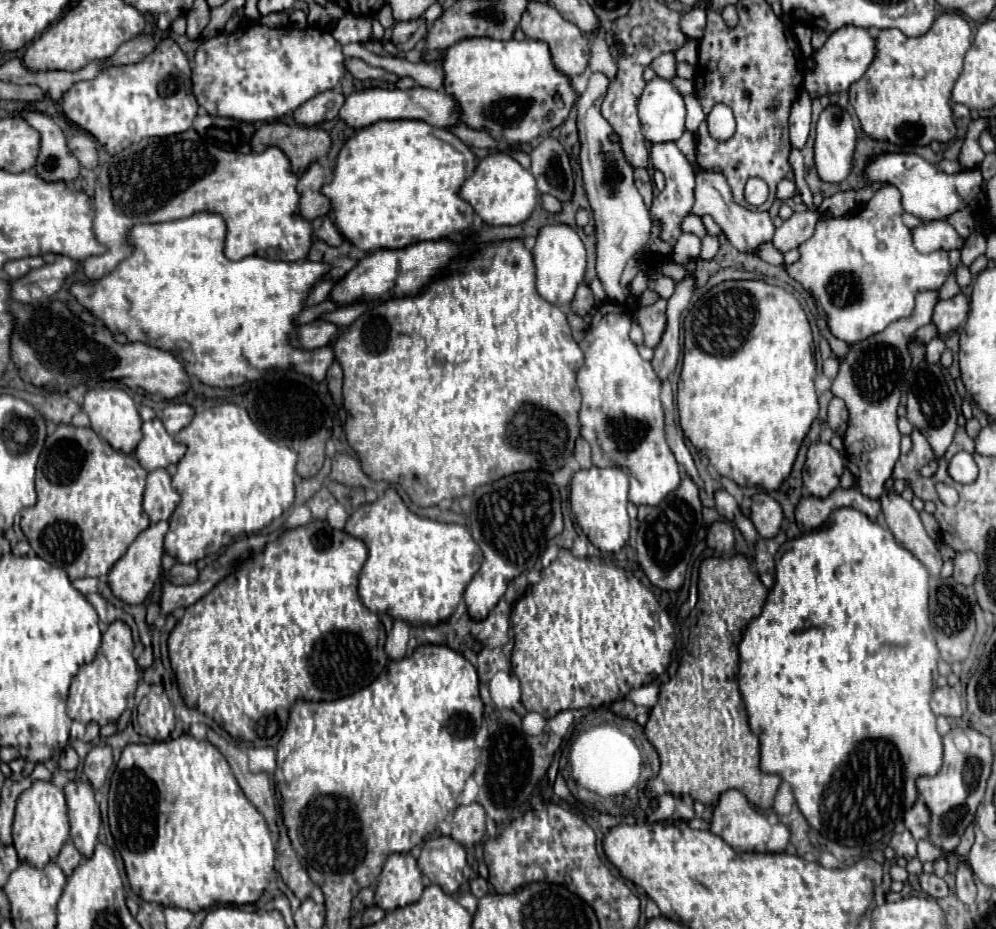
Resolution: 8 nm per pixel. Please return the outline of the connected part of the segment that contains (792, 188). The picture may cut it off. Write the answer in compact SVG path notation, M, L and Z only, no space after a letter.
M784 178L784 180L776 186L776 198L780 198L780 200L792 198L794 192L798 192L798 190L796 190L796 184L794 184L792 180L786 180L786 178Z

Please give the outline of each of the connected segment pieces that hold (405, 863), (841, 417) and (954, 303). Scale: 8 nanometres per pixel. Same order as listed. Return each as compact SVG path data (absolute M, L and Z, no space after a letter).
M392 854L376 884L376 906L386 912L408 906L420 898L422 890L422 874L416 860L410 854Z
M832 398L828 406L828 426L836 434L844 434L848 426L848 408L846 402L840 398Z
M956 294L954 298L950 300L940 300L934 308L934 316L932 316L932 322L938 326L940 334L946 334L946 332L952 332L956 330L968 316L968 310L970 310L970 300L966 294Z

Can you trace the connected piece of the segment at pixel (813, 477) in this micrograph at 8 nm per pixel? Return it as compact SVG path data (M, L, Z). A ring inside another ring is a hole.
M816 442L808 448L804 464L804 486L808 494L816 498L826 498L832 490L840 486L840 476L844 470L844 460L838 450L830 444Z

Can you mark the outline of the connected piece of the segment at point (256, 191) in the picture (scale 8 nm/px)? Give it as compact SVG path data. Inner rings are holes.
M188 130L168 138L144 138L132 148L114 154L108 162L102 164L98 172L96 194L94 194L94 204L96 204L94 234L104 246L108 246L108 252L84 260L86 280L88 284L94 284L96 280L110 274L122 260L126 260L132 254L134 248L128 244L128 234L132 226L178 220L184 216L192 216L196 212L222 214L222 218L228 224L226 256L230 260L242 260L246 256L260 256L268 260L304 260L312 246L312 226L308 220L300 216L300 208L298 208L300 196L296 184L298 184L298 176L292 172L288 156L276 146L260 154L228 152L202 142L196 130Z

